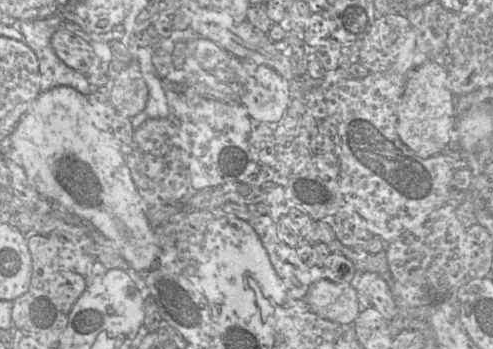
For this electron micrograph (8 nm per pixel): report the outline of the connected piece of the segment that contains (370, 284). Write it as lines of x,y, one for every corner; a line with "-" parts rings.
370,272
357,273
355,288
362,309
375,309
388,320
394,317
395,300
387,282
379,275

